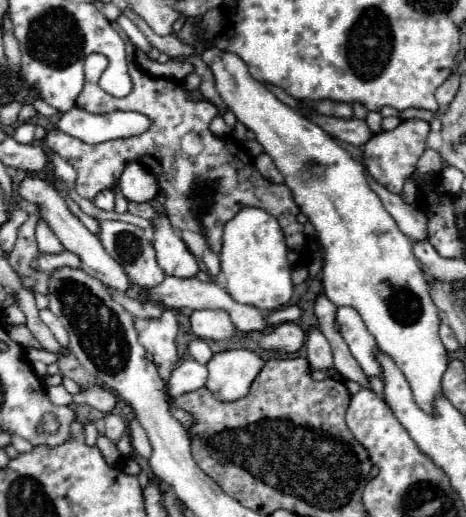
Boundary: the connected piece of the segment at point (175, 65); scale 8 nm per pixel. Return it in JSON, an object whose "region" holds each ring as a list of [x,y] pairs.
{"region":[[[136,51],[136,57],[138,57],[136,61],[142,67],[142,71],[146,71],[152,77],[172,77],[172,79],[182,81],[186,75],[190,75],[194,71],[192,65],[186,63],[184,59],[170,59],[168,63],[158,63],[158,61],[152,61],[142,51]]]}

